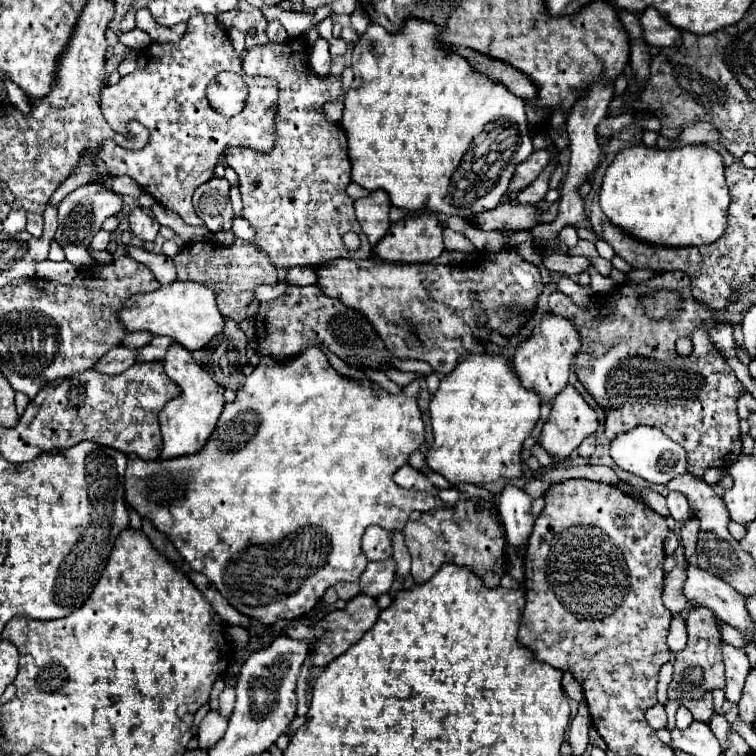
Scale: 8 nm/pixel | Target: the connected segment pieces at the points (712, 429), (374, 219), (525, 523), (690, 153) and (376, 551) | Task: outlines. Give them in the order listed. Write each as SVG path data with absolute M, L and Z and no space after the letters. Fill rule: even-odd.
M675 271L675 275L674 272L667 272L667 274L665 272L655 275L651 280L641 282L641 284L623 284L623 286L615 286L611 294L607 294L607 296L595 296L591 308L579 308L579 306L575 306L573 300L571 300L569 296L565 296L563 292L553 292L553 294L549 296L549 306L551 306L551 314L553 314L553 316L565 316L567 320L571 320L573 326L577 328L579 336L581 336L581 348L579 348L579 352L575 354L575 374L577 374L579 382L585 386L585 390L587 390L587 392L595 398L595 402L605 410L605 432L607 432L607 438L609 438L609 440L613 440L617 434L621 434L621 432L625 432L625 430L633 430L633 428L639 426L639 424L643 424L643 426L657 426L657 428L661 428L665 434L669 434L669 438L673 438L677 444L681 444L681 446L685 448L685 452L687 452L687 472L691 472L691 474L697 476L697 478L701 478L703 472L705 472L707 468L729 468L729 466L739 458L739 454L741 454L741 432L739 432L739 416L737 416L737 398L739 398L745 390L743 390L743 384L741 384L741 382L737 380L737 376L733 374L731 366L717 354L715 346L711 344L711 340L709 340L709 336L707 336L707 332L705 332L707 326L711 324L711 314L709 314L709 310L705 310L705 306L697 306L697 302L693 302L690 280L683 272ZM661 289L677 291L682 296L683 306L681 306L681 310L679 310L675 316L655 320L655 318L651 318L651 316L645 314L645 308L641 306L639 300L641 300L641 296L649 296L649 294ZM681 336L689 336L689 338L693 340L693 354L687 356L687 358L683 358L683 356L673 356L673 358L671 358L671 354L673 354L673 350L675 350L675 340L681 338ZM655 390L681 390L683 400L679 400L679 404L677 404L677 402L673 402L673 398L663 398L663 402L661 402L661 398L655 398Z
M383 190L371 192L367 198L359 198L355 200L355 212L357 212L357 220L369 240L369 244L377 244L391 226L389 220L389 196Z
M507 486L501 492L501 500L499 500L499 514L503 518L503 526L507 532L507 542L519 552L519 548L527 542L527 538L531 536L535 518L531 514L531 498L515 488L515 486Z
M681 146L675 150L627 148L615 156L605 172L599 192L601 210L621 232L651 246L711 244L727 230L731 196L723 170L721 154L707 146Z
M369 526L363 534L363 552L367 560L385 560L393 554L393 534L379 526Z

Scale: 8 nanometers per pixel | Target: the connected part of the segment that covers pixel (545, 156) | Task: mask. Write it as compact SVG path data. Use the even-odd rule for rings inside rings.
M547 150L533 152L525 162L521 162L515 168L515 174L513 174L511 182L509 182L509 188L507 188L505 196L509 196L511 192L521 192L523 188L527 188L541 174L541 170L549 164L549 160L551 160L551 154Z

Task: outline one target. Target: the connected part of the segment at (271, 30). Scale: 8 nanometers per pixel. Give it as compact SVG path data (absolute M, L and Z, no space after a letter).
M273 20L273 22L269 22L269 26L267 26L267 30L265 30L265 34L267 34L267 38L271 40L271 42L287 42L287 32L285 32L285 28L281 26L281 22L279 20Z

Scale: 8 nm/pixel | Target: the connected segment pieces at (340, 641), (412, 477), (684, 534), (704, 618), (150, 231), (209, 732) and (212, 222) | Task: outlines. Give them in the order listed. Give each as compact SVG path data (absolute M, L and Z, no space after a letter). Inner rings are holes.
M359 594L359 596L355 596L353 600L347 602L345 610L333 610L331 614L327 614L315 626L305 626L301 622L291 622L287 626L287 630L285 630L285 634L289 638L293 638L293 640L309 640L313 666L327 666L339 654L345 654L353 644L357 644L367 630L373 628L373 624L379 618L379 612L381 612L381 608L379 608L379 604L377 604L377 600L373 596Z
M409 464L401 466L395 474L393 474L393 482L401 488L407 488L407 490L425 490L433 496L437 496L437 488L427 480L427 476L423 476L419 470L411 468Z
M695 518L687 520L681 530L679 530L679 542L683 544L685 548L685 556L691 558L691 554L695 552L695 546L697 546L697 534L699 534L699 522Z
M691 610L687 614L687 646L675 654L675 674L673 674L673 682L669 686L669 698L685 698L689 692L679 690L683 688L683 674L685 670L693 668L693 666L701 666L703 670L703 678L695 688L725 688L725 672L723 672L723 658L721 658L721 632L719 632L719 620L709 612L709 610Z
M133 208L129 214L129 226L131 234L143 242L153 242L161 228L161 224L153 218L153 212L147 208Z
M211 710L199 724L199 748L209 750L209 746L213 746L215 742L219 742L227 730L227 718L223 714L219 714L219 710Z
M211 178L201 184L193 194L193 206L211 232L231 230L231 202L229 202L231 184L225 178Z

